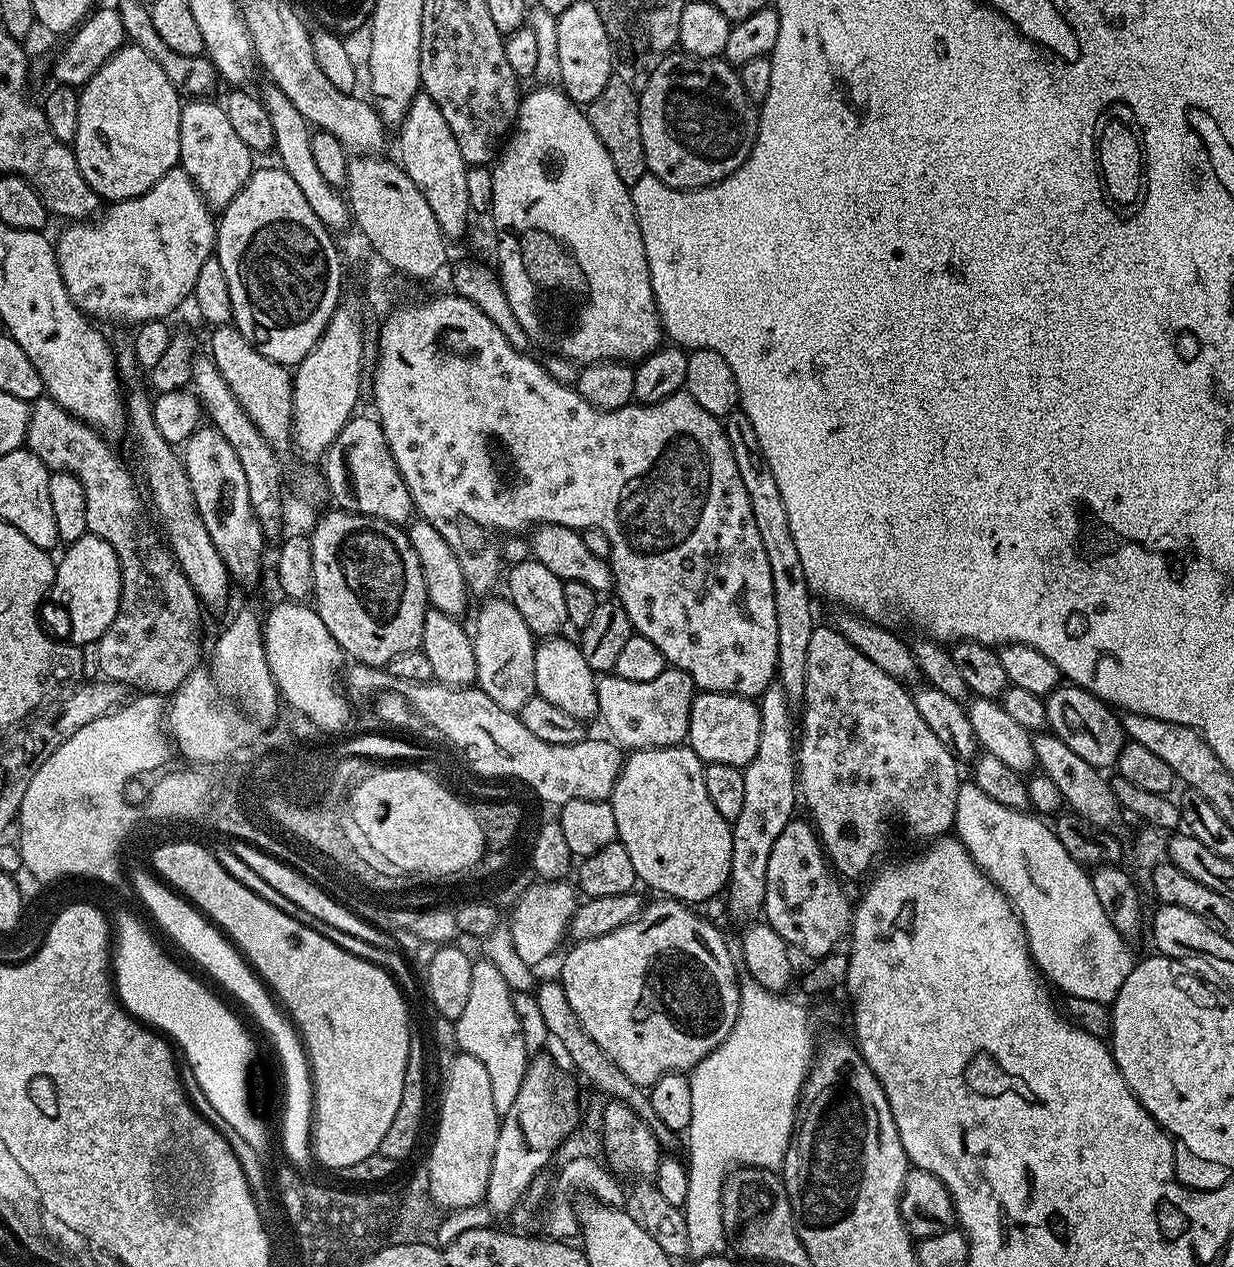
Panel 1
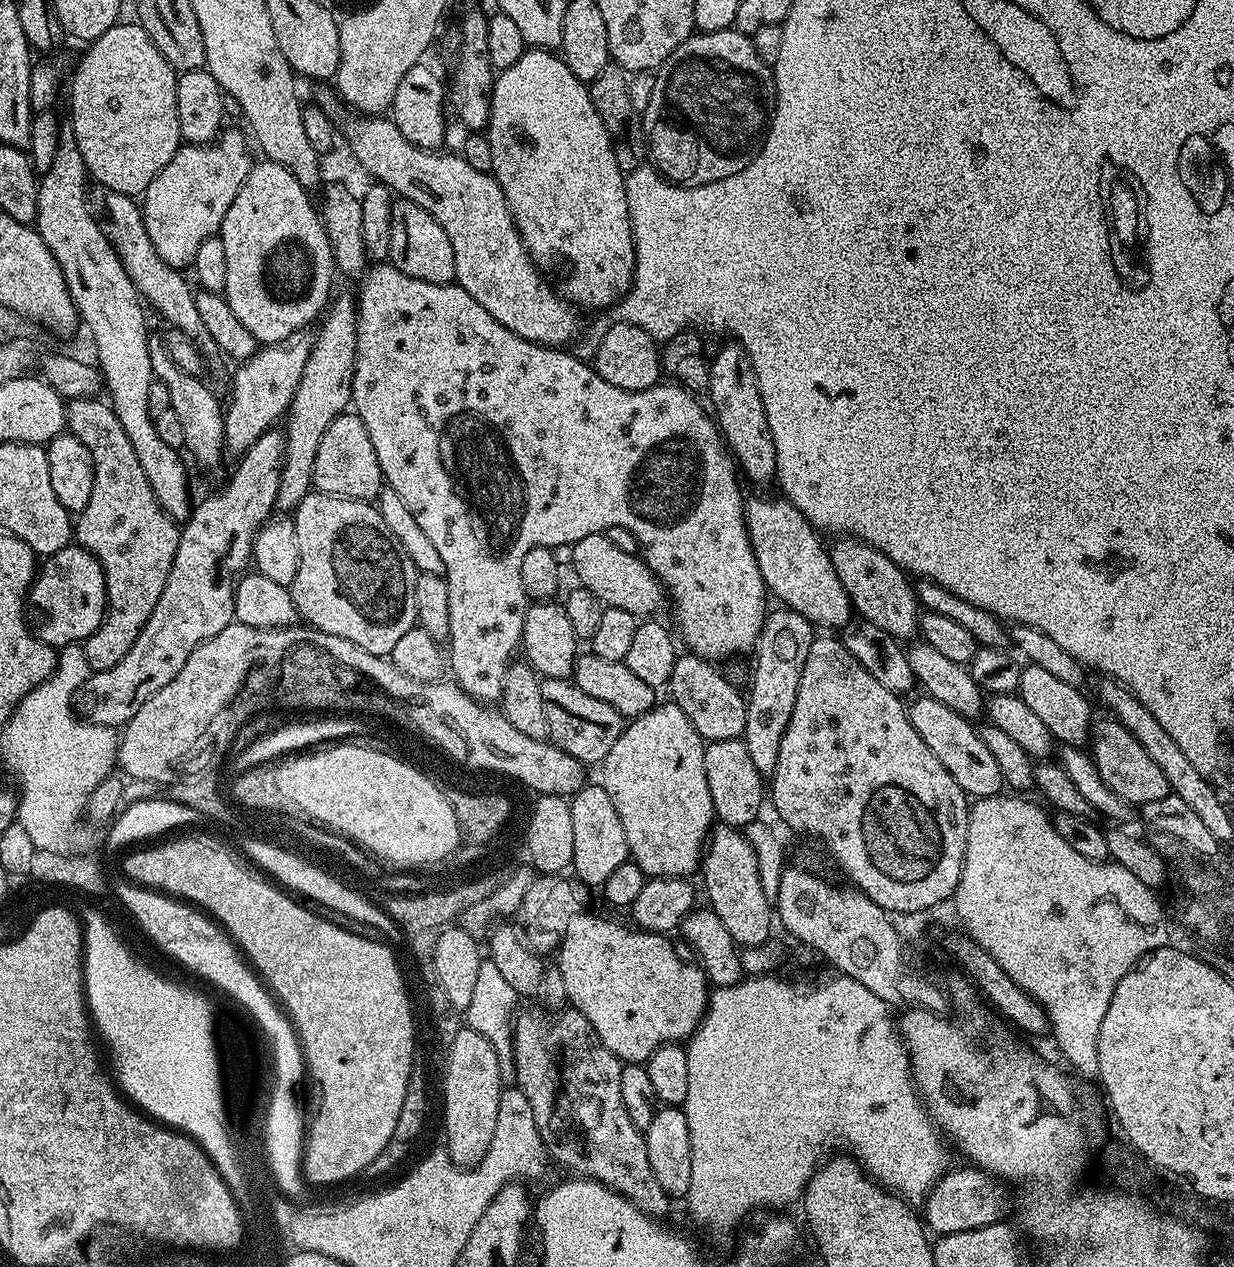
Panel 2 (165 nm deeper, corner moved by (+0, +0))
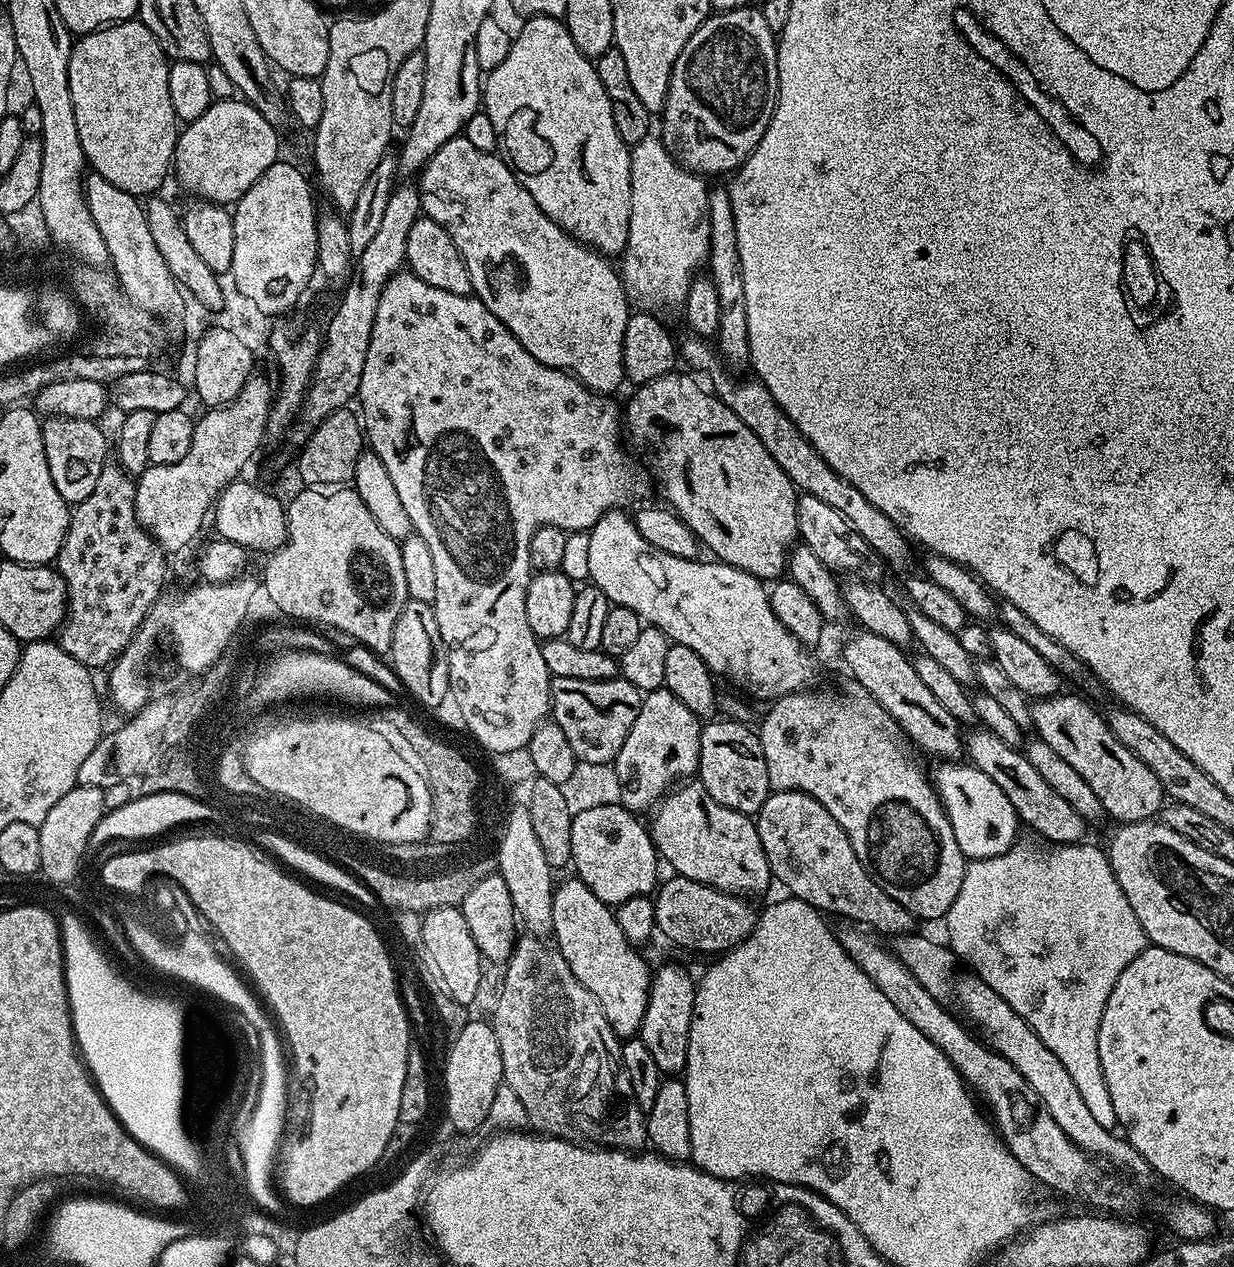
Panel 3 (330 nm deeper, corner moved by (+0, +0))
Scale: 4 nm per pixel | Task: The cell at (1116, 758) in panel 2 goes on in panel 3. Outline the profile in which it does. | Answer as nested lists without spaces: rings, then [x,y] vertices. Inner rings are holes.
[[[1064,695],[1040,698],[1032,704],[1032,728],[1035,735],[1044,740],[1046,746],[1052,747],[1065,762],[1070,762],[1070,766],[1074,766],[1082,778],[1086,778],[1090,790],[1098,794],[1098,802],[1102,802],[1105,813],[1109,817],[1113,816],[1116,822],[1136,824],[1140,820],[1153,819],[1166,804],[1164,787],[1158,778],[1154,778],[1154,770],[1150,770],[1146,762],[1139,760],[1133,752],[1126,750],[1126,746],[1122,746],[1122,742],[1118,742],[1118,738],[1114,738],[1107,719],[1101,713],[1099,716],[1082,697]]]

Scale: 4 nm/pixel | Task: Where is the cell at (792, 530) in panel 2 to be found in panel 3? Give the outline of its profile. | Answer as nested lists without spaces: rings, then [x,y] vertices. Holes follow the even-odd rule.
[[[673,370],[666,373],[665,376],[659,376],[650,382],[639,385],[635,389],[636,393],[633,394],[628,408],[626,404],[627,435],[629,432],[634,443],[641,444],[642,447],[656,452],[656,476],[660,479],[660,488],[664,491],[665,498],[669,500],[665,501],[670,505],[673,512],[677,512],[688,523],[690,530],[694,530],[694,534],[700,540],[701,545],[707,551],[709,548],[716,555],[713,557],[719,563],[729,564],[738,570],[746,570],[765,582],[775,581],[785,575],[788,557],[792,555],[792,549],[800,535],[798,514],[796,513],[798,489],[796,485],[790,482],[790,478],[782,470],[782,466],[778,466],[778,462],[774,462],[774,458],[770,458],[766,446],[762,446],[762,442],[756,437],[754,430],[750,430],[750,426],[746,426],[746,422],[742,422],[742,418],[738,418],[738,414],[734,414],[734,410],[726,407],[719,396],[713,394],[707,387],[705,388],[700,388],[699,382],[694,377],[683,376],[680,370]]]

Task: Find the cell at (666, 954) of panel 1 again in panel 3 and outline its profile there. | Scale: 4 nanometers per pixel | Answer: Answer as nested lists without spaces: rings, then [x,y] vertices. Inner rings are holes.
[[[579,878],[555,885],[553,894],[553,926],[551,935],[562,958],[574,970],[574,978],[598,998],[610,1026],[621,1038],[632,1038],[640,1031],[640,1023],[648,1005],[650,968],[637,949],[622,934],[615,911],[602,903]]]

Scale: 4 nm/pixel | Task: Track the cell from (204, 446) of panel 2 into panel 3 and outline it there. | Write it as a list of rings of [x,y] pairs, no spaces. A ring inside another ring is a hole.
[[[93,171],[85,175],[84,197],[90,218],[94,218],[94,226],[98,226],[102,233],[102,242],[106,242],[110,268],[120,287],[141,312],[156,320],[160,319],[170,331],[179,333],[183,326],[182,316],[186,311],[186,296],[176,283],[174,274],[170,274],[170,266],[166,266],[158,245],[154,243],[154,237],[150,235],[143,203],[137,197],[126,194],[126,190],[118,190],[114,182],[106,182],[106,178]]]

